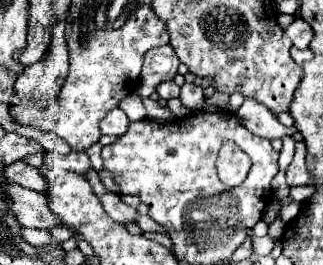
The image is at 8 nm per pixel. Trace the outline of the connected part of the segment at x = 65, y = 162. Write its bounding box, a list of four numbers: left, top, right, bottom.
[40,151,92,173]

